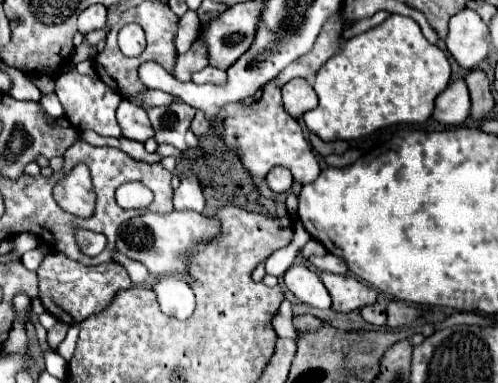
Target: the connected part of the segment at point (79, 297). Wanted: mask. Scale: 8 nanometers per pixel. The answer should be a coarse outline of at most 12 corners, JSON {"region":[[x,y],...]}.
{"region":[[50,253],[40,301],[66,325],[104,311],[132,281],[120,263]]}

